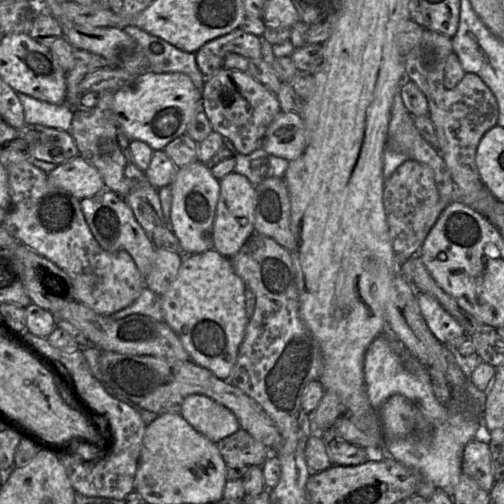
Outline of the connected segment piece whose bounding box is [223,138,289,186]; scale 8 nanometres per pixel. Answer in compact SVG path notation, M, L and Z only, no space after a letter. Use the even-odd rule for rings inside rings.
M224 138L223 142L224 147L235 156L234 172L246 176L254 186L269 177L284 178L289 163L286 159L268 154L262 148L243 155L230 140Z

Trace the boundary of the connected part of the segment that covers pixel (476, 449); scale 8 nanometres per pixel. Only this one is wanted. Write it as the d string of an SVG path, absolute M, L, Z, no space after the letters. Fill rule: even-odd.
M476 438L465 445L462 472L475 480L483 490L491 491L495 479L487 438Z

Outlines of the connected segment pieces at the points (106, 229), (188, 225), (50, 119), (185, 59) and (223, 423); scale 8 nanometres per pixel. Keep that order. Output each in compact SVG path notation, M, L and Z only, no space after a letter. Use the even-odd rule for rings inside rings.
M105 189L99 194L82 199L80 204L86 222L100 246L108 252L127 251L145 278L152 269L156 248L125 200L119 194Z
M195 161L177 168L168 186L172 193L171 230L178 238L184 254L198 254L213 249L213 225L220 195L220 181L211 174L207 164Z
M20 92L16 93L24 109L26 124L42 125L63 131L70 130L74 109L68 104L52 104Z
M134 25L126 26L123 30L137 42L144 52L148 62L148 72L184 73L191 78L199 90L203 90L206 77L197 65L195 53L184 52Z
M203 394L187 396L180 414L195 430L214 443L240 429L239 421L230 409Z

